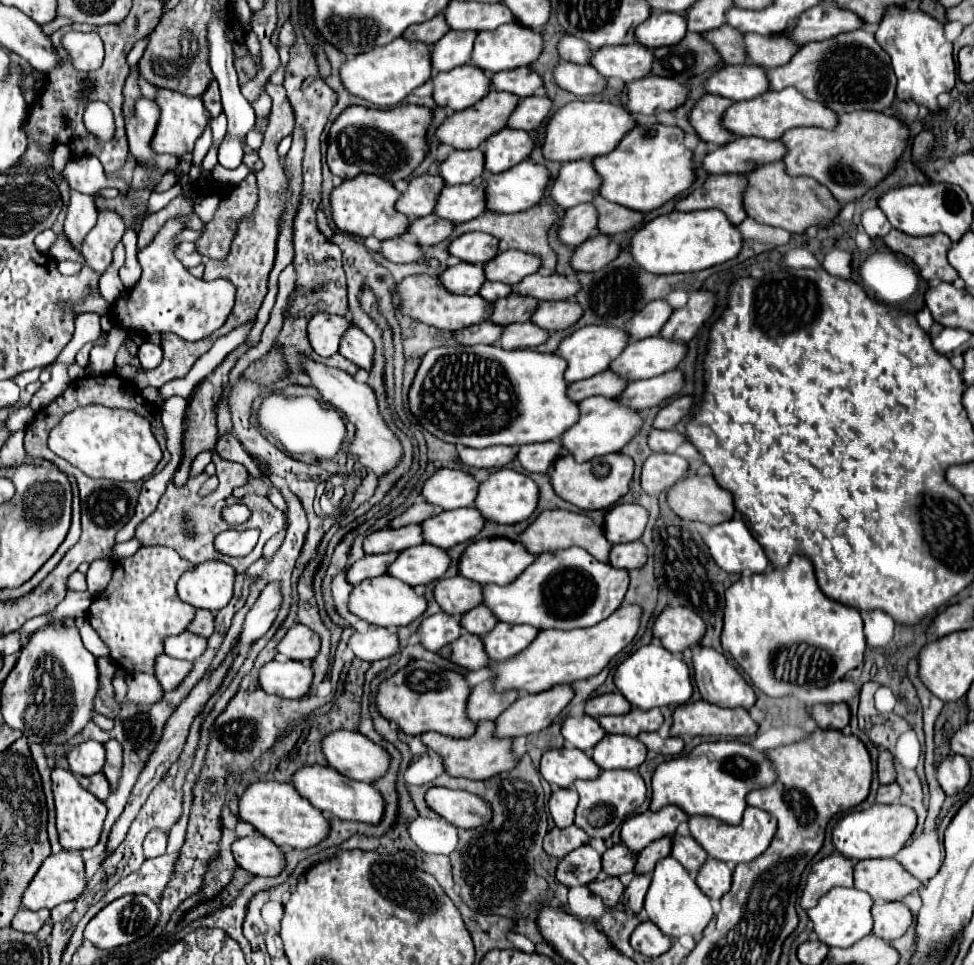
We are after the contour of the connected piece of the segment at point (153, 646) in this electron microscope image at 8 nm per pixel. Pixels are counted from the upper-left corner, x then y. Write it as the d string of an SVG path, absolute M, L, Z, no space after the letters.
M144 547L132 557L114 563L112 581L104 593L94 595L88 621L110 647L110 655L118 667L128 673L154 673L154 659L164 653L164 637L182 633L192 621L194 607L184 605L176 595L176 581L188 567L188 561L182 561L182 565L160 565L160 559L144 559Z

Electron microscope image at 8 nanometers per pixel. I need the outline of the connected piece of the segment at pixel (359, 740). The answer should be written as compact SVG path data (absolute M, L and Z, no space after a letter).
M338 729L322 739L322 753L330 767L342 775L372 783L390 765L390 755L358 731Z

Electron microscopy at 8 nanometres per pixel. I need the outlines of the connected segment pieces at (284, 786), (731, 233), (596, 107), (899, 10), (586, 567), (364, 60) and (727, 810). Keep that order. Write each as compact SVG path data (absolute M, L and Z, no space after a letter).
M258 781L246 787L238 803L240 819L254 825L256 831L270 841L274 841L280 849L308 849L318 845L328 835L328 819L322 811L312 807L310 801L300 797L300 793L290 783L278 781Z
M718 209L706 211L672 211L648 221L638 229L630 239L630 255L640 269L654 275L670 273L692 273L702 271L712 265L720 265L728 259L734 259L740 253L742 235L728 221L728 217Z
M572 101L558 109L548 121L542 141L542 155L546 161L558 163L606 155L616 149L630 127L634 127L634 119L620 105L614 105L610 101Z
M890 5L876 31L878 45L890 55L894 75L898 79L896 97L912 99L930 111L938 111L936 97L948 93L956 81L956 65L952 59L952 43L944 37L944 25L924 11L910 11L906 5Z
M570 547L552 553L540 553L532 565L528 565L512 583L508 585L484 585L482 597L484 605L496 615L498 621L516 625L528 623L536 629L576 629L576 627L592 627L602 619L610 617L622 603L624 593L628 589L628 571L616 569L608 563L600 563L586 549Z
M402 37L384 47L374 47L362 55L346 59L340 67L340 81L350 95L362 97L376 107L394 107L416 87L432 77L430 49L424 43L408 43Z
M706 741L694 747L688 755L664 761L652 775L652 811L660 811L664 805L678 805L688 817L708 815L728 825L738 825L746 809L746 793L758 787L766 787L774 781L764 751L758 751L740 741Z

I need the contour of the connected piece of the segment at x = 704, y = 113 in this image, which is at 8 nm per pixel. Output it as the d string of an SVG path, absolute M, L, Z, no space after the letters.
M704 95L694 103L688 119L702 141L722 145L732 137L730 131L720 127L720 113L724 113L726 107L730 107L730 103L730 99L718 95Z

